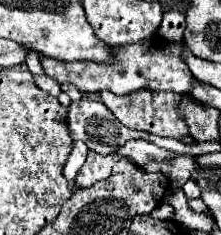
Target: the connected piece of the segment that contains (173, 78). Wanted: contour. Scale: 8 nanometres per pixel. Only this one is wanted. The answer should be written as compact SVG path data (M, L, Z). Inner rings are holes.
M151 39L143 43L135 43L133 51L121 51L115 63L63 63L59 59L51 59L47 55L39 55L45 75L55 77L59 85L73 83L83 93L99 93L99 91L113 91L115 95L127 95L139 89L151 91L173 91L187 95L197 79L189 71L183 59L183 43L171 43L163 39Z

